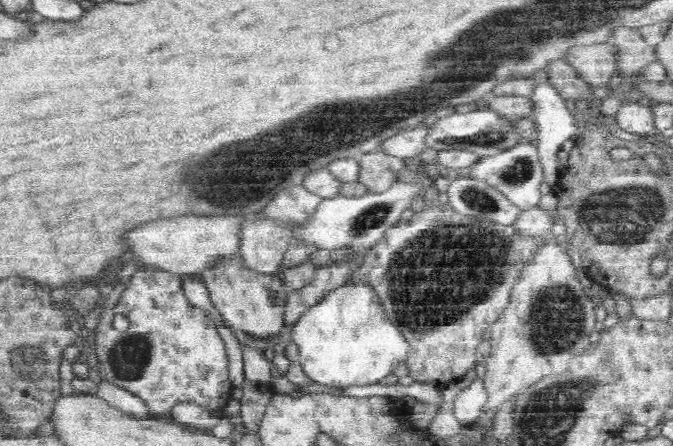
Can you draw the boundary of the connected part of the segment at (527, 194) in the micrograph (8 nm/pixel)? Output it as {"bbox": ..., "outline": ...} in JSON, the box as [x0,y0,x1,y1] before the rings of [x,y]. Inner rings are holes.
{"bbox":[468,141,544,211],"outline":[[[524,141],[500,154],[481,157],[468,170],[472,170],[470,174],[474,178],[485,180],[495,186],[500,192],[503,192],[512,200],[512,203],[520,206],[522,211],[529,210],[539,204],[544,169],[539,159],[537,146],[534,143]]]}

